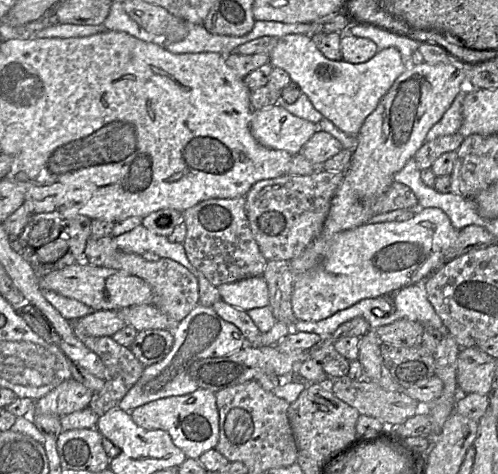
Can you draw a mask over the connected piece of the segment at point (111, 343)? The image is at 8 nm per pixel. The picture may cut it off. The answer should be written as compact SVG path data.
M72 322L72 325L74 335L88 349L99 356L107 369L107 379L105 380L104 387L99 393L94 394L93 399L89 405L89 408L92 409L100 417L106 412L118 408L119 402L132 388L132 386L139 380L145 367L130 351L129 347L124 347L118 344L112 337L94 337L86 335L83 332L79 322Z

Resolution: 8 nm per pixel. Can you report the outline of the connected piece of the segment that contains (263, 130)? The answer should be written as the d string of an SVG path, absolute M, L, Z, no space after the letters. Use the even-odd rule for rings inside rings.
M280 104L262 110L253 110L250 119L251 134L260 145L274 150L284 150L291 156L301 152L304 144L317 129L317 124L291 114Z

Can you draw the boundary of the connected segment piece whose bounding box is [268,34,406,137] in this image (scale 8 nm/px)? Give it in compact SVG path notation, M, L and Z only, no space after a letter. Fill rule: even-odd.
M289 34L278 38L274 49L268 54L272 67L285 70L291 81L296 83L303 94L307 95L314 108L344 133L357 137L365 119L377 107L381 98L388 92L394 81L405 71L406 66L401 54L395 47L379 50L370 60L352 64L344 60L327 59L316 47L311 35Z

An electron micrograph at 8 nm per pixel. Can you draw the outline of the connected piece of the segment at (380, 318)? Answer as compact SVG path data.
M424 283L408 285L393 294L360 300L352 306L340 310L335 314L320 321L311 322L296 320L295 323L293 323L292 325L292 332L315 333L322 338L326 338L330 337L341 324L356 317L364 318L368 322L371 330L375 330L378 327L391 324L400 319L407 319L419 322L423 325L432 326L438 329L442 333L442 335L448 334L448 332L446 331L446 327L442 323L442 320L436 314L435 310L433 309L431 303L427 298Z

